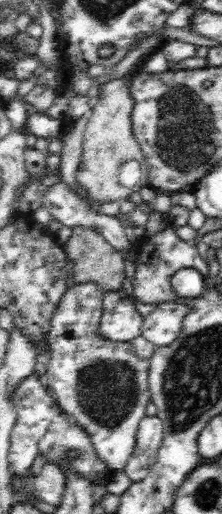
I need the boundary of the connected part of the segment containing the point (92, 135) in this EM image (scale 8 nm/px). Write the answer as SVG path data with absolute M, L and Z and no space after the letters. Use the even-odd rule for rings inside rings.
M134 67L123 77L98 83L98 97L85 129L80 166L76 173L79 188L87 192L92 207L96 209L99 203L128 199L134 190L138 190L138 185L125 188L120 182L120 168L125 162L129 160L136 160L140 164L145 162L142 149L134 138L134 123L132 123L134 99L130 87L136 70L137 67Z

